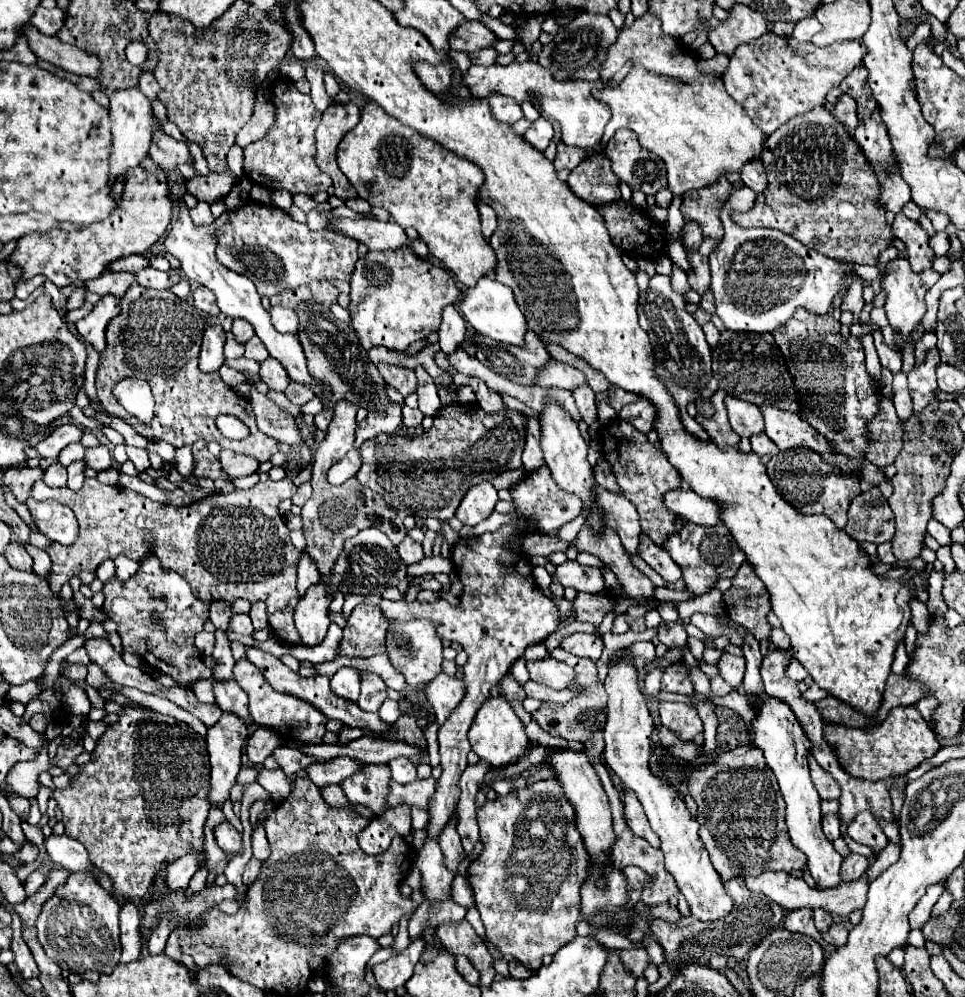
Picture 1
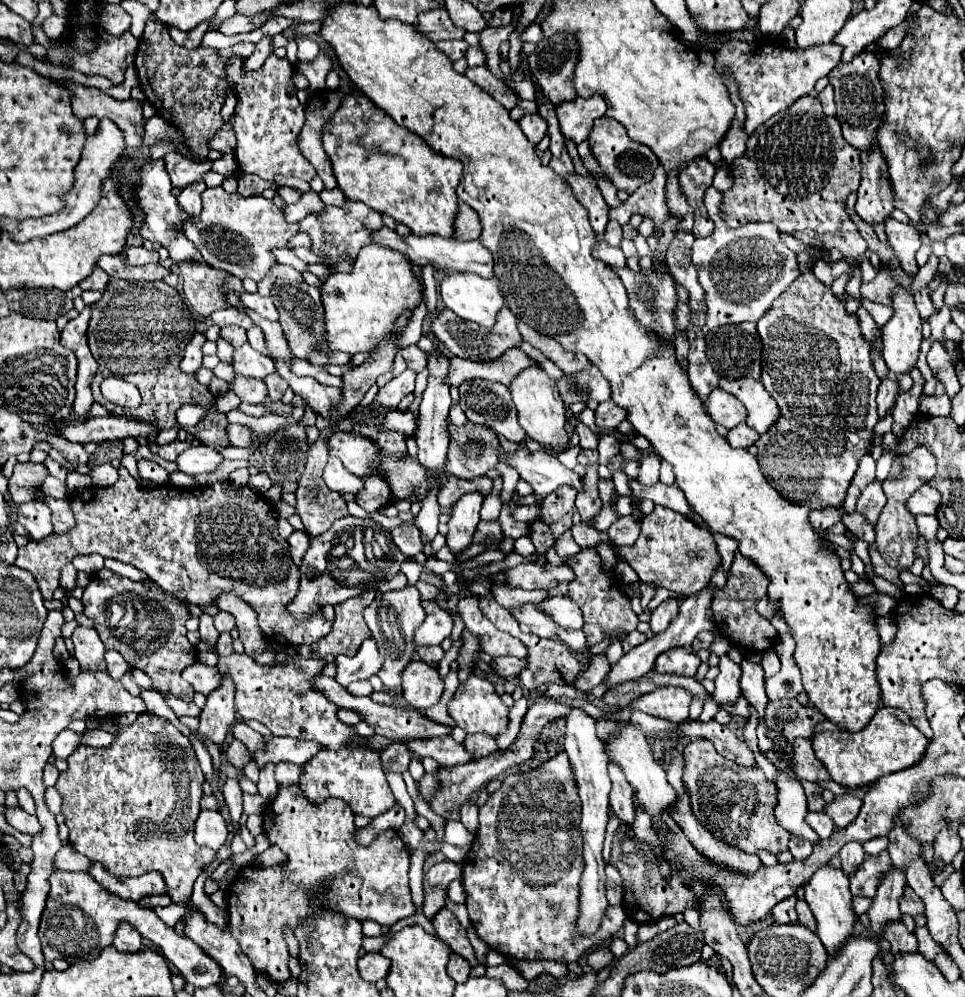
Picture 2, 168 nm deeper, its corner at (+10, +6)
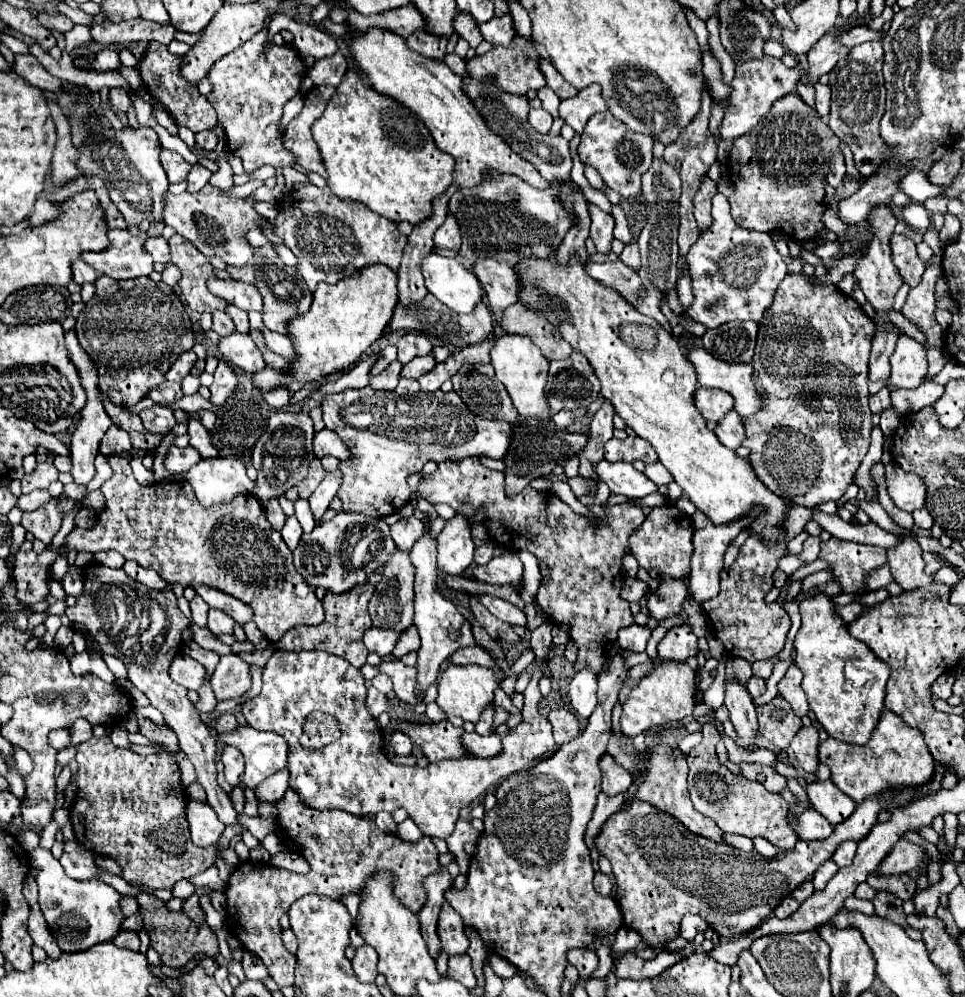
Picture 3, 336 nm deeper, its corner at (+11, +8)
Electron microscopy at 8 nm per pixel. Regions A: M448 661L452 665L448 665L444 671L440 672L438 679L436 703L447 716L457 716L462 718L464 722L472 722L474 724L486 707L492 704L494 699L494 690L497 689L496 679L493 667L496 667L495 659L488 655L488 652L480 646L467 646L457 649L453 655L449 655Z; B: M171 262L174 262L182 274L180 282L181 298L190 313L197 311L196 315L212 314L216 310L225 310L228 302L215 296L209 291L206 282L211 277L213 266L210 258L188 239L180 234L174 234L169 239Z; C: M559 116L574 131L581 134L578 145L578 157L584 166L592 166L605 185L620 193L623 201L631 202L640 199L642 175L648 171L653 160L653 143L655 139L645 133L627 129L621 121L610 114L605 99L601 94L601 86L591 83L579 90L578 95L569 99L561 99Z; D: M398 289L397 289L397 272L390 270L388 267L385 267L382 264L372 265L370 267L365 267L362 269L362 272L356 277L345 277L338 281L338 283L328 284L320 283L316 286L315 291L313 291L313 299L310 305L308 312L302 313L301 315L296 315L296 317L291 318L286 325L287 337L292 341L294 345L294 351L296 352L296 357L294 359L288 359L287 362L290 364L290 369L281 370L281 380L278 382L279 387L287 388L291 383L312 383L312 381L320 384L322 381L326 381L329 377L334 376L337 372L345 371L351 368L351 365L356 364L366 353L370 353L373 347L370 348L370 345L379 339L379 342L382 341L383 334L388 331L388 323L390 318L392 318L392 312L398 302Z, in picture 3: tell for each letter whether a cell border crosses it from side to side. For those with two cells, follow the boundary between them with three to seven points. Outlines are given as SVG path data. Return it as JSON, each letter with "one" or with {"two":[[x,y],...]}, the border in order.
{"A":{"two":[[453,664],[465,665],[474,663],[491,669]]},"B":"one","C":{"two":[[607,110],[597,112],[585,124],[581,133]]},"D":"one"}

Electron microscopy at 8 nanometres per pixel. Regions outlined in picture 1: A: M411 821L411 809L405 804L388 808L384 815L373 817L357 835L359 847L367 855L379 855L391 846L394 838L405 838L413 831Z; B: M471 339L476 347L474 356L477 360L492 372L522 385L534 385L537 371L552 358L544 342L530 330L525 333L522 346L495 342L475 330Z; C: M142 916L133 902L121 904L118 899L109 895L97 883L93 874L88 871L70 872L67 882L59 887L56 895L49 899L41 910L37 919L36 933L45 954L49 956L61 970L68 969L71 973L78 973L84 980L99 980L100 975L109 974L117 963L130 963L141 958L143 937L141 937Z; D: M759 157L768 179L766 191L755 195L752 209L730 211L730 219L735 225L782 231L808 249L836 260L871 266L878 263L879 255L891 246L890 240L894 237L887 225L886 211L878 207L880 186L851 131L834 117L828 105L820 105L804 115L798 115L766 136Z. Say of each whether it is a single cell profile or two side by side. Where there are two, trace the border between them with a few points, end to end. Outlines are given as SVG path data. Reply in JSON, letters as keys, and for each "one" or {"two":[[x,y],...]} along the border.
{"A":"one","B":"one","C":{"two":[[122,904],[118,915],[120,961]]},"D":"one"}

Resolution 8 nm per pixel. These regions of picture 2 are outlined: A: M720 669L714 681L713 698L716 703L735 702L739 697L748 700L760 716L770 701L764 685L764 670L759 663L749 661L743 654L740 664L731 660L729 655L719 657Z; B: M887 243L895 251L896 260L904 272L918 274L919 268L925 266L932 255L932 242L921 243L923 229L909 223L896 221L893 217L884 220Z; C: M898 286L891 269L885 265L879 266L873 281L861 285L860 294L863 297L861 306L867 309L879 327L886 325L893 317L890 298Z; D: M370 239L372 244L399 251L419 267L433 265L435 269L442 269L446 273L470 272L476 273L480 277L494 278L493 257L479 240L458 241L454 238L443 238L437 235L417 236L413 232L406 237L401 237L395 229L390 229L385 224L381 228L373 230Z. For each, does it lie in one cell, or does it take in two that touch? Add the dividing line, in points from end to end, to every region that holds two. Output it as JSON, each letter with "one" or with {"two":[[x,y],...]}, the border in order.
{"A":{"two":[[740,664],[739,687],[742,695]]},"B":{"two":[[921,243],[914,253],[914,260],[919,267]]},"C":{"two":[[863,299],[876,302],[889,306]]},"D":"one"}

